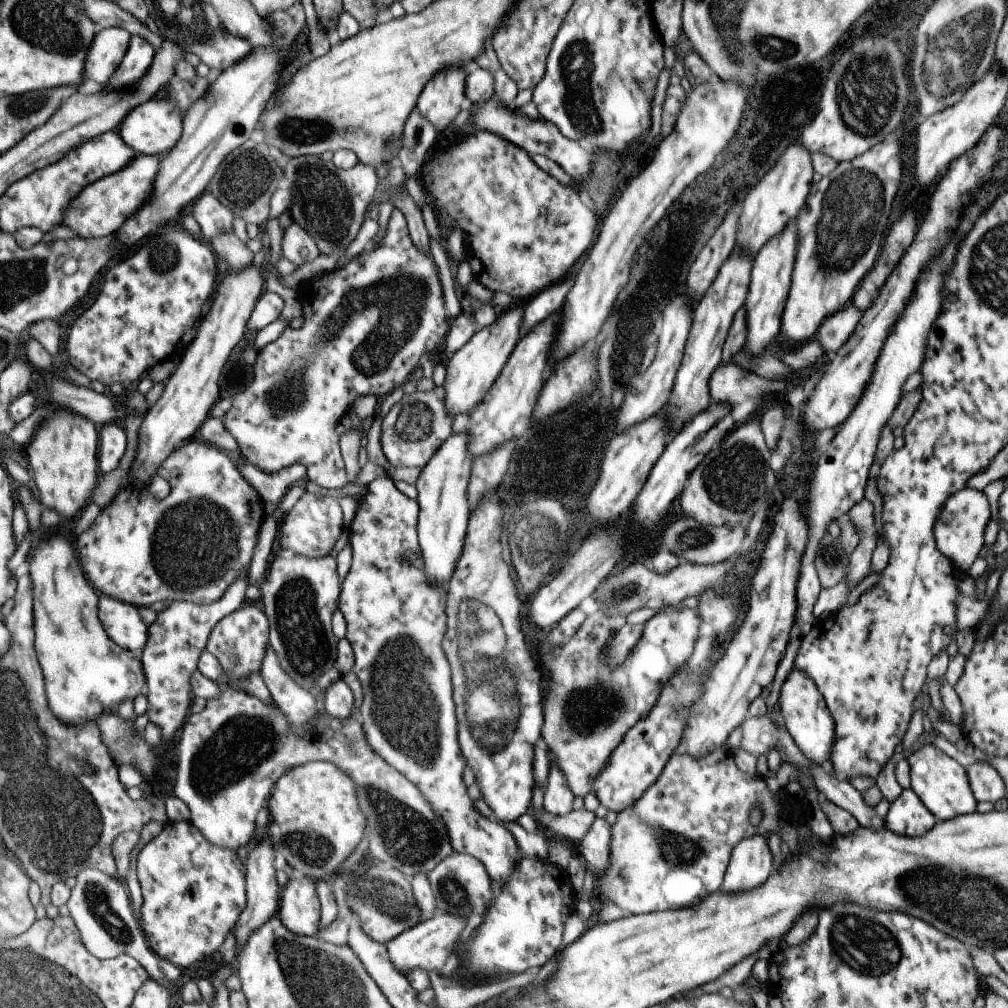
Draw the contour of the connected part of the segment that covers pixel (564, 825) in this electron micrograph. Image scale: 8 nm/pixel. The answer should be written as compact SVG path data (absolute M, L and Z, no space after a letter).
M531 807L531 814L541 829L551 830L553 834L564 836L569 842L577 843L589 830L595 816L585 809L572 810L565 816L551 816L543 808L535 810Z

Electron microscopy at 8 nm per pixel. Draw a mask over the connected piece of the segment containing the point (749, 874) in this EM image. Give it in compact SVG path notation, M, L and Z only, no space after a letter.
M746 837L731 850L722 882L716 888L723 894L745 894L763 885L772 872L766 838Z

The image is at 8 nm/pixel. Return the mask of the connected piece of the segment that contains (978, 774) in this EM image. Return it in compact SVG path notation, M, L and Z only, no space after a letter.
M972 763L966 769L966 776L969 789L977 803L995 803L1005 798L1005 784L989 764Z

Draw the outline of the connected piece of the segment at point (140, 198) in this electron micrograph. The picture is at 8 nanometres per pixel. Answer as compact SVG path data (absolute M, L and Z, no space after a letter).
M157 154L136 155L129 162L129 166L119 170L119 173L111 174L94 185L87 186L67 210L64 225L80 238L106 238L119 232L127 221L139 214L139 210L147 206L147 202L151 202L151 198L154 197L155 182L158 181L162 170L162 157Z

